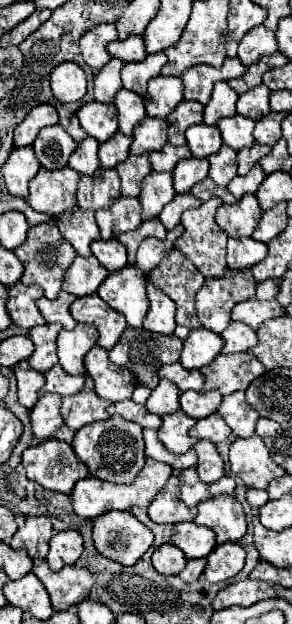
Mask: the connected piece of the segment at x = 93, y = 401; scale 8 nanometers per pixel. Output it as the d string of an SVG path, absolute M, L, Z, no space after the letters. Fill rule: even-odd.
M86 375L86 383L84 389L80 393L74 395L66 395L62 399L62 417L64 423L78 431L84 425L96 423L96 421L106 421L108 415L108 401L100 399L94 391L94 383L90 379L90 375Z

